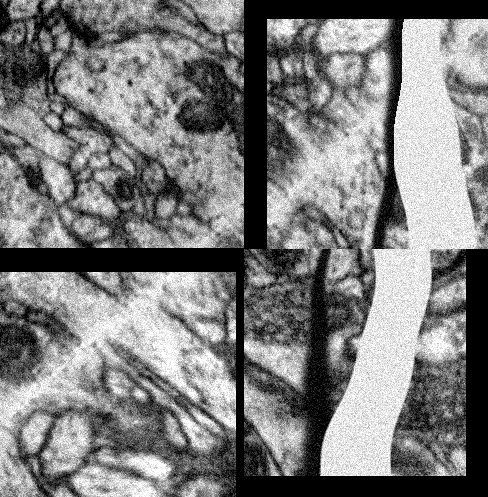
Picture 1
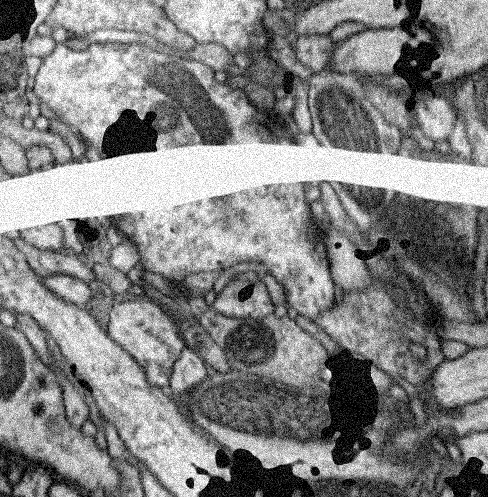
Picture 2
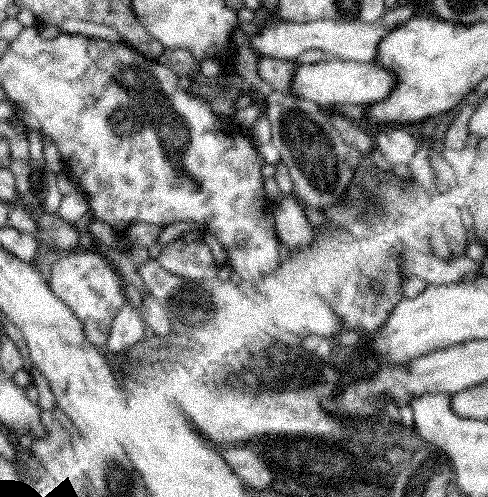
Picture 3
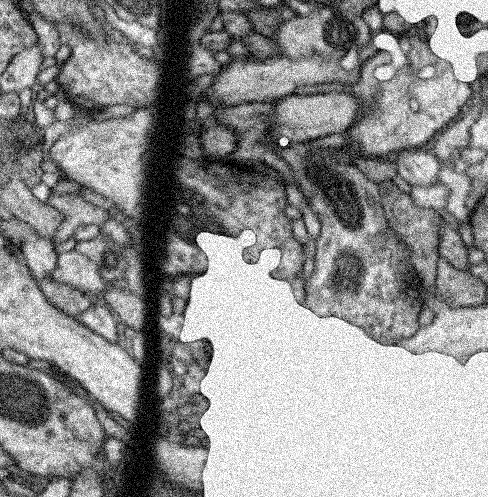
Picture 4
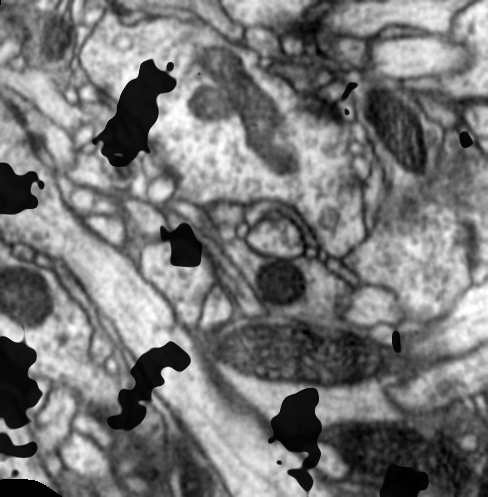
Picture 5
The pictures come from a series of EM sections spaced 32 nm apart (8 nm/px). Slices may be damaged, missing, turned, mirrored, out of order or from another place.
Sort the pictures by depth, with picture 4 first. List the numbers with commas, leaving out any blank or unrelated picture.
4, 1, 5, 3, 2

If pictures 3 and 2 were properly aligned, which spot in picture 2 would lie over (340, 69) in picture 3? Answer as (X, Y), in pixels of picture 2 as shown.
(373, 37)

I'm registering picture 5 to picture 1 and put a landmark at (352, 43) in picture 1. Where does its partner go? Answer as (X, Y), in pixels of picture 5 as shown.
(355, 28)

